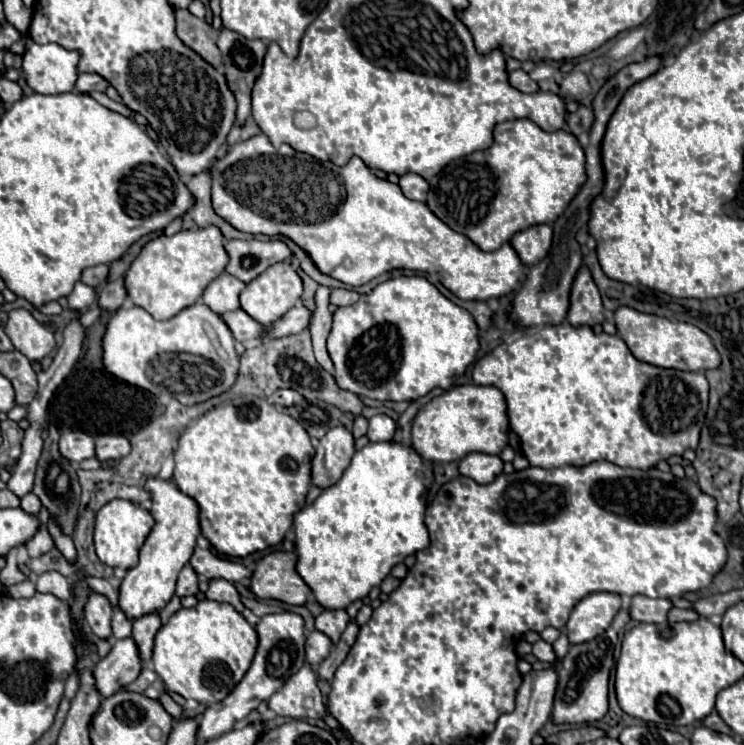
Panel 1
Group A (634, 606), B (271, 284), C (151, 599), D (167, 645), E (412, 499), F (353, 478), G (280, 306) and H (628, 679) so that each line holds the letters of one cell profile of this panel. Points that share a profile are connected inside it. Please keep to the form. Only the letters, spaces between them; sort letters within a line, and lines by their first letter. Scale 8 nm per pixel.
A
B G
C
D
E F
H

